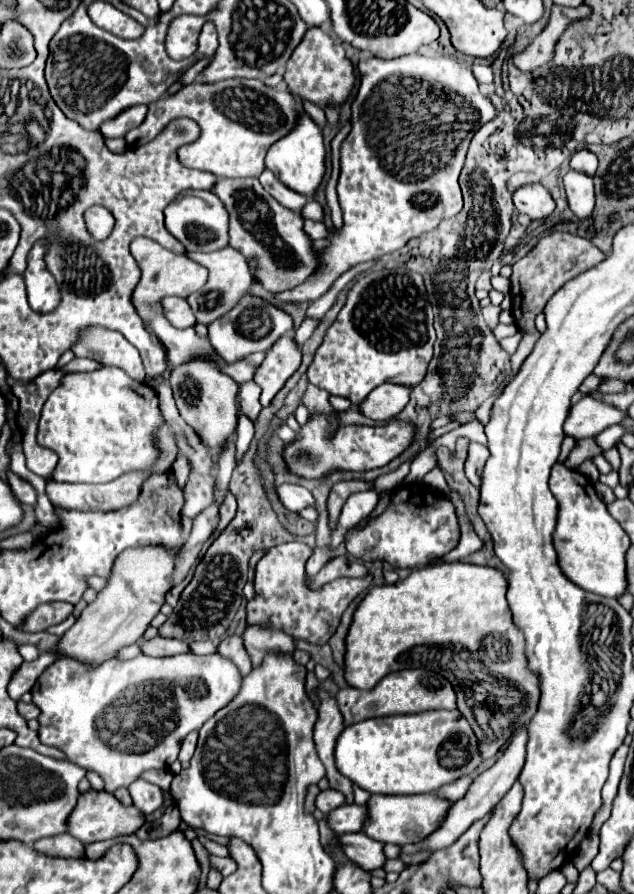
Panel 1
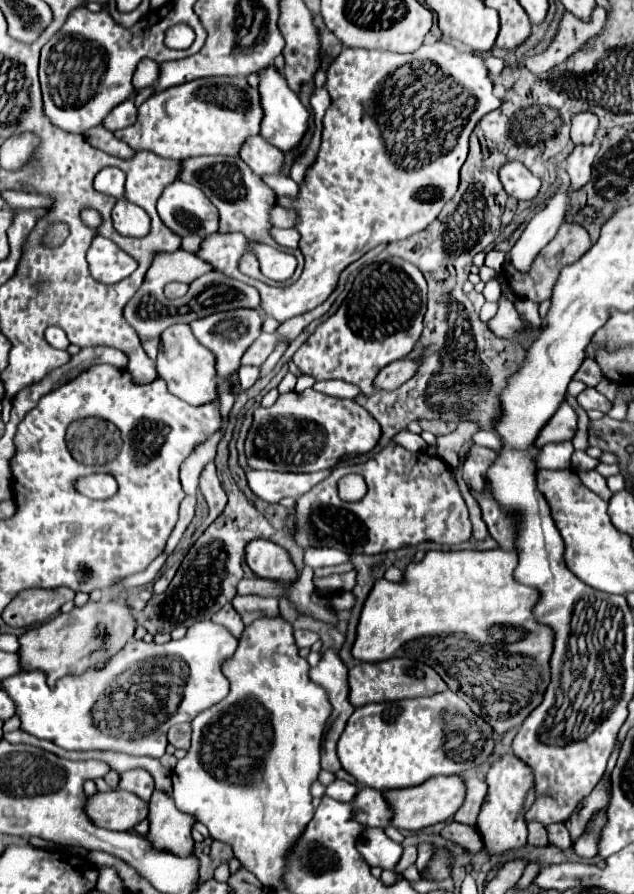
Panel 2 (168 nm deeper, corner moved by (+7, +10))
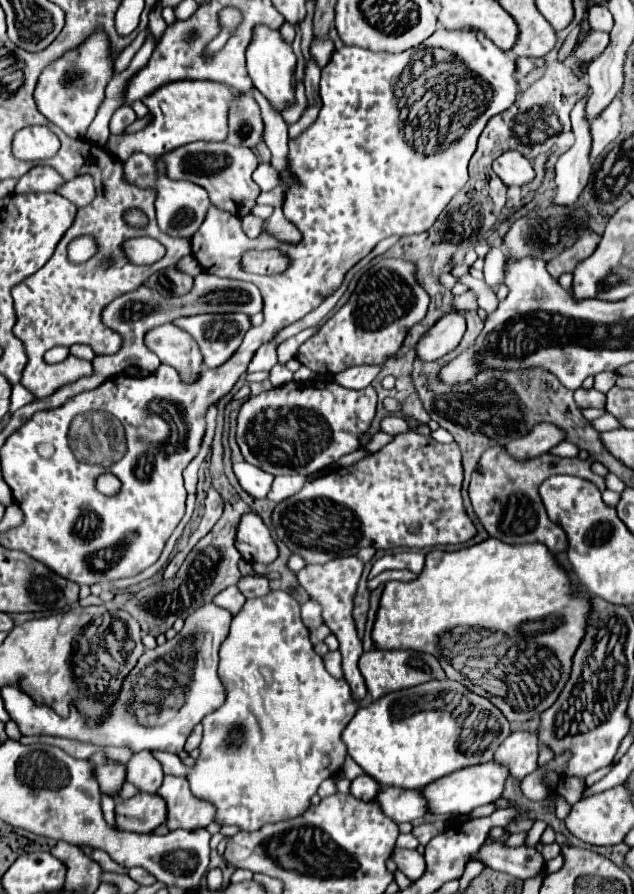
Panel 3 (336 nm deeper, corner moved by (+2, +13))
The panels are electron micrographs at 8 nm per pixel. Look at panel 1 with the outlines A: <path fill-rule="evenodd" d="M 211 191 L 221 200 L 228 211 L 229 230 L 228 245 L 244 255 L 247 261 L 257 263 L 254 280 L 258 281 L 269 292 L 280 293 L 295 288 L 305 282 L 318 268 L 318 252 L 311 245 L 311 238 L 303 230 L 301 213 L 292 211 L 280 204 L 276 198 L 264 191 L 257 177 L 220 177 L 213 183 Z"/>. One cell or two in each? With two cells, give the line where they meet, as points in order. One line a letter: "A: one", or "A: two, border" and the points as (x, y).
A: one

